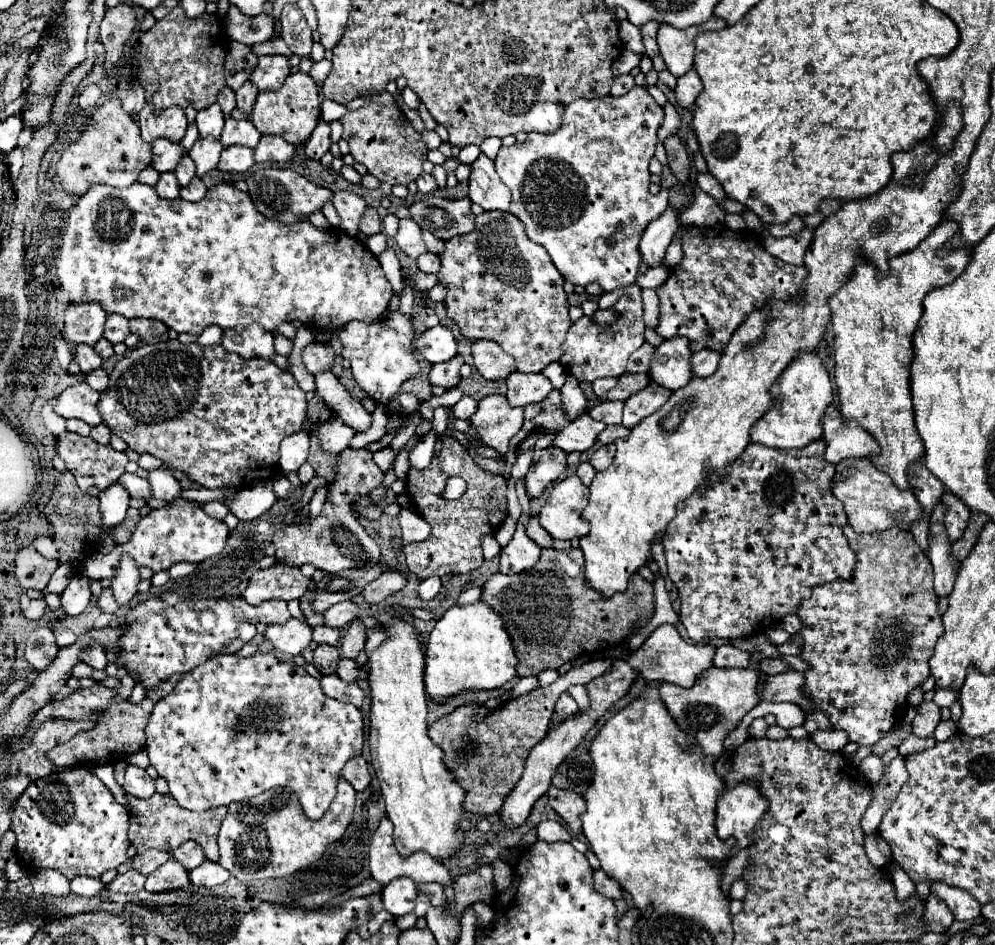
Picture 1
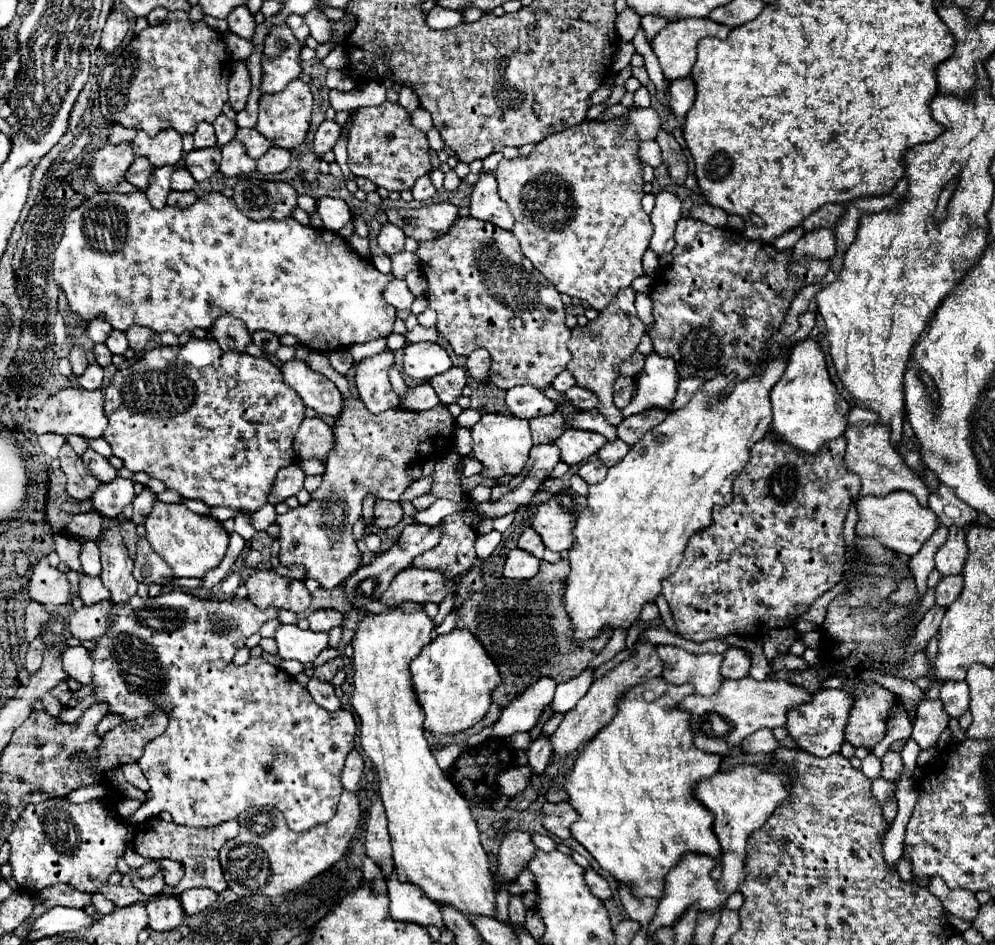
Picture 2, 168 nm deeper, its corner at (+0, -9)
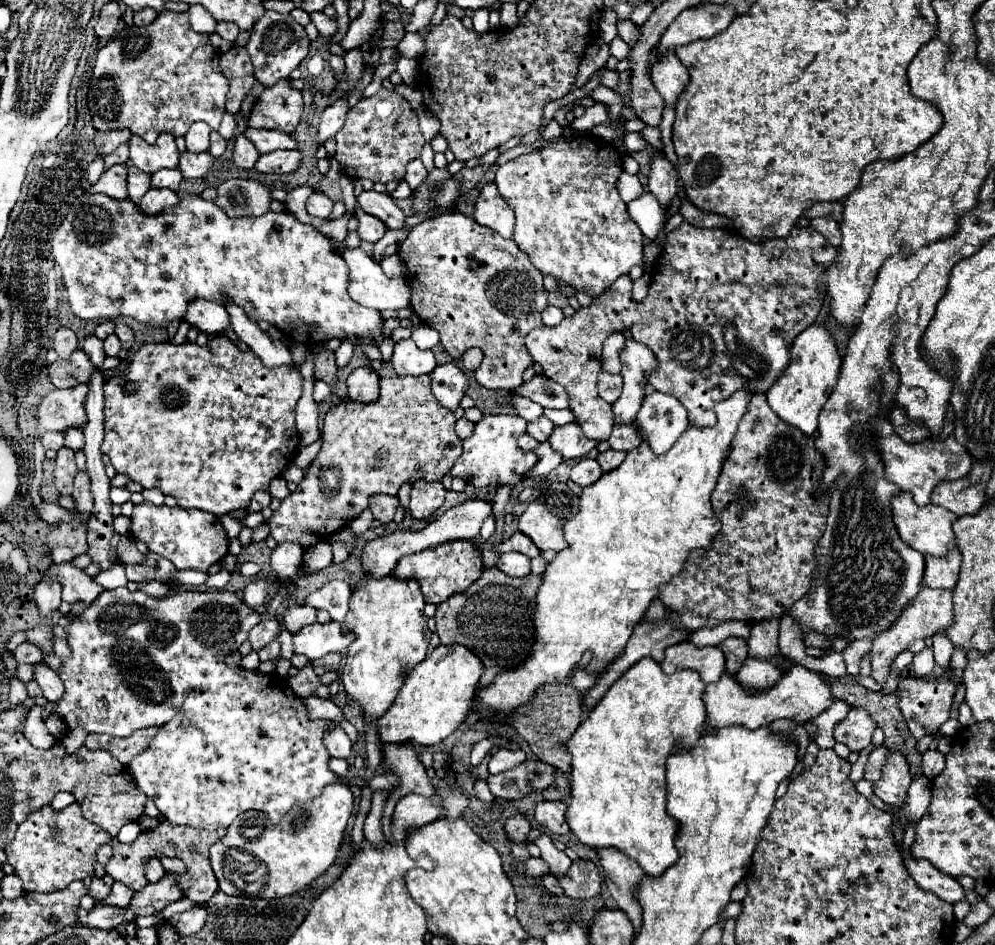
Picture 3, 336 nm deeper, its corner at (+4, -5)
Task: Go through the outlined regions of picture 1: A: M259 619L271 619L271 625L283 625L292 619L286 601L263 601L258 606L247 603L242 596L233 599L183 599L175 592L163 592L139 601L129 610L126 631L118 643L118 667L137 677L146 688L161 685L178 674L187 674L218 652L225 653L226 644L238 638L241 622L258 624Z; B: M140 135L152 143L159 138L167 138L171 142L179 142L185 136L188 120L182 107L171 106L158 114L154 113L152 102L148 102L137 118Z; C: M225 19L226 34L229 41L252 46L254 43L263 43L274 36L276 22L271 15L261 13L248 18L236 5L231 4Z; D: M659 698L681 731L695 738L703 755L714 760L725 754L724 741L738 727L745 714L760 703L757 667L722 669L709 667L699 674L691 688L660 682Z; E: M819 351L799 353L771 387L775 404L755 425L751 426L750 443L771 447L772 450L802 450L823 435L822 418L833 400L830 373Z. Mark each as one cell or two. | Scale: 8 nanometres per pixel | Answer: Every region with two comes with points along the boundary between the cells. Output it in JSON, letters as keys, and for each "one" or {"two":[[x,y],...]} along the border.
{"A":"one","B":"one","C":"one","D":"one","E":"one"}

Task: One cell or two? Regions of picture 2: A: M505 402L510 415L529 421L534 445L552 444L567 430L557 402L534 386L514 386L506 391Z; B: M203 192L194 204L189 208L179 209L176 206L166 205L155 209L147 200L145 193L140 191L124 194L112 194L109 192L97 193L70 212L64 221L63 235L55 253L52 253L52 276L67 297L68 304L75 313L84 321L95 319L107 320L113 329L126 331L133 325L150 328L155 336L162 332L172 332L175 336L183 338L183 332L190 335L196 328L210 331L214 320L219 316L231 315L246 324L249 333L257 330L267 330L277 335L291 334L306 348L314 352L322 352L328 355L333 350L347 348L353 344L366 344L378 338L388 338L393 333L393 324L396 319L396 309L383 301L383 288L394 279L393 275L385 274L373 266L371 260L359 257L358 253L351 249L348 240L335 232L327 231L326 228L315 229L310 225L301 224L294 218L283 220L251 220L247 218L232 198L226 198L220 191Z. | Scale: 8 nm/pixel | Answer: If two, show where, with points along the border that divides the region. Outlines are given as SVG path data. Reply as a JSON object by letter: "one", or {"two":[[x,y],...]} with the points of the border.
{"A":{"two":[[556,410],[547,415],[531,417],[528,420]]},"B":"one"}

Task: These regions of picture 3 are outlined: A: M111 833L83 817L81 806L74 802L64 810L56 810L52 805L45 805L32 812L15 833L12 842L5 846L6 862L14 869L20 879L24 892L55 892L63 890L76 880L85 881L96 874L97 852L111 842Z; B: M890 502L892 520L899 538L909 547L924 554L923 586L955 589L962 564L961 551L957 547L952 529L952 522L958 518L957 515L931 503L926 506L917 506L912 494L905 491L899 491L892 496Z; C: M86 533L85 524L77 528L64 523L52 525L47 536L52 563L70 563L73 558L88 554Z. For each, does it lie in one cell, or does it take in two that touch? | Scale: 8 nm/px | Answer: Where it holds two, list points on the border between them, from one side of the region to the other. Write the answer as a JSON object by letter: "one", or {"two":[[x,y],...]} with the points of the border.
{"A":"one","B":{"two":[[954,542],[948,546],[947,551],[942,555],[930,553],[924,555]]},"C":"one"}

